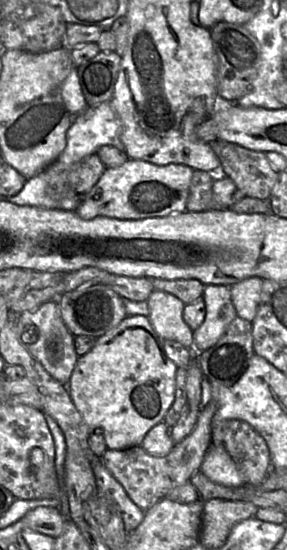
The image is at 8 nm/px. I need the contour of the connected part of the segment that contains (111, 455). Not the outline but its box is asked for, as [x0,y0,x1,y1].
[102,400,217,512]

